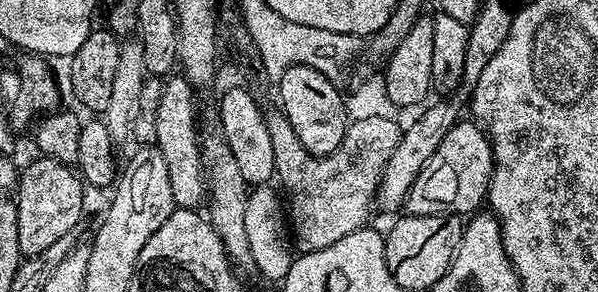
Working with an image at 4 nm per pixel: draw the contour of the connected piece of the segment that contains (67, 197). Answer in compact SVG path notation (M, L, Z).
M41 156L21 167L16 183L18 208L18 239L23 256L39 254L56 244L60 236L71 233L82 218L82 190L84 183L71 167L49 156Z

